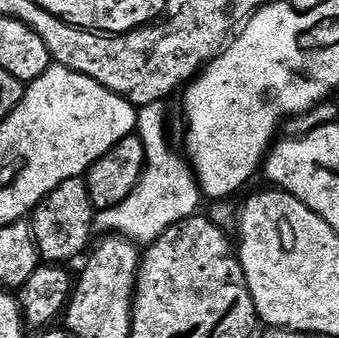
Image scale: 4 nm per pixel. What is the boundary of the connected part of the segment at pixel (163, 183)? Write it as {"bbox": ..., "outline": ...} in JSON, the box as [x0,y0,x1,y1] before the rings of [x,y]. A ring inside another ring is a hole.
{"bbox":[94,105,201,244],"outline":[[[166,105],[140,106],[137,110],[137,135],[146,146],[146,162],[139,182],[121,204],[95,215],[94,229],[107,236],[129,238],[136,244],[158,240],[173,224],[196,217],[201,203],[199,182],[186,157],[167,143]]]}

